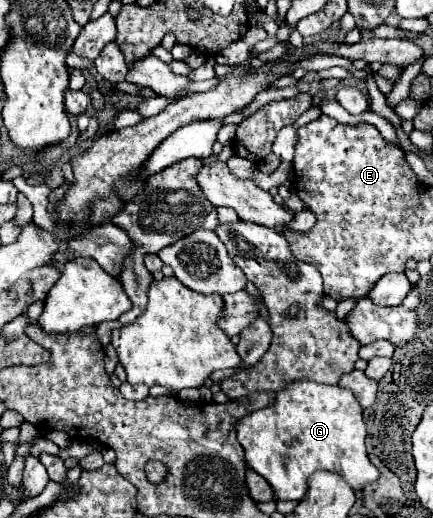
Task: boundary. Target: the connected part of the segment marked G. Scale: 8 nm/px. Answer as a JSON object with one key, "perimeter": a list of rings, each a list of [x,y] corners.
{"perimeter":[[[300,380],[286,390],[276,394],[276,404],[272,408],[256,410],[248,416],[244,416],[238,426],[238,442],[242,444],[246,452],[246,464],[258,472],[274,490],[276,500],[296,500],[300,502],[306,496],[308,490],[308,478],[318,472],[334,472],[340,474],[354,492],[362,492],[364,486],[370,482],[376,482],[380,478],[380,472],[372,462],[368,460],[366,452],[366,426],[362,420],[362,408],[356,402],[354,394],[340,386],[328,386],[328,384],[316,384],[310,380]]]}

